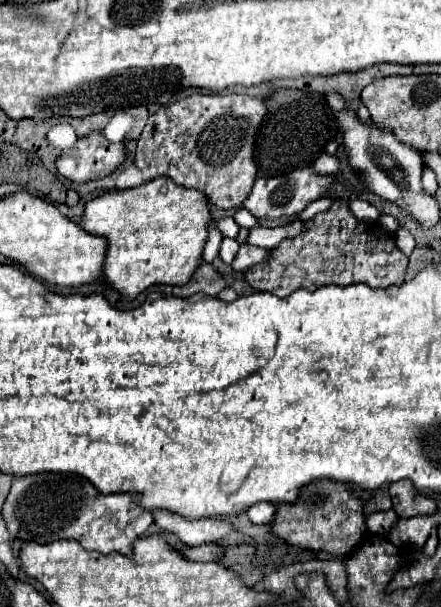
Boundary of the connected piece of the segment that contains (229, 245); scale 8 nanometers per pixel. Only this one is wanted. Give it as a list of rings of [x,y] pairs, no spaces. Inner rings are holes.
[[[225,237],[225,239],[223,239],[223,245],[221,245],[221,253],[219,253],[219,257],[221,257],[227,265],[231,265],[233,259],[235,259],[235,255],[237,255],[237,251],[239,251],[239,247],[241,247],[239,241]]]

